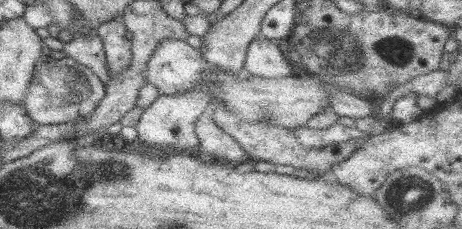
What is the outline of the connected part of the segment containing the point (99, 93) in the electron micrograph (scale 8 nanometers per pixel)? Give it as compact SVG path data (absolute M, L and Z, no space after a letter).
M71 57L49 59L48 62L39 60L25 94L24 107L35 124L54 124L57 120L72 122L78 116L87 118L92 115L105 96L105 90L105 81Z

